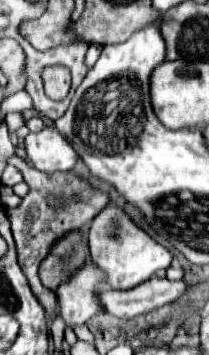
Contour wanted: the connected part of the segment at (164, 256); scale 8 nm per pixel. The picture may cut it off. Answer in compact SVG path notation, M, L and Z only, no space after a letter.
M109 204L105 206L91 224L89 230L89 248L91 248L91 260L107 272L107 284L111 288L129 290L145 280L149 280L157 270L169 268L173 256L171 252L155 242L145 230L141 230L133 218L119 206Z

